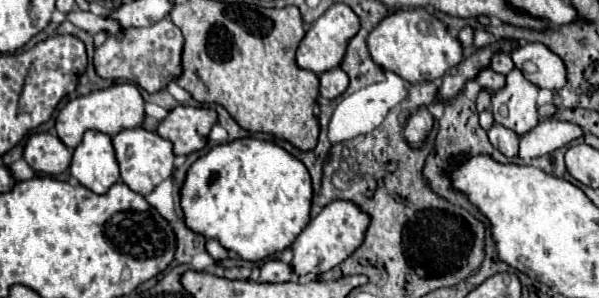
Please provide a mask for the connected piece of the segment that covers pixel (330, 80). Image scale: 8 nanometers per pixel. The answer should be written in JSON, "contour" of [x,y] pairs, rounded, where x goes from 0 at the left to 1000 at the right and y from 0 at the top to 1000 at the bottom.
{"contour":[[[569,225],[536,245],[533,265],[536,265],[536,326],[543,332],[559,332],[583,292],[583,258]]]}

